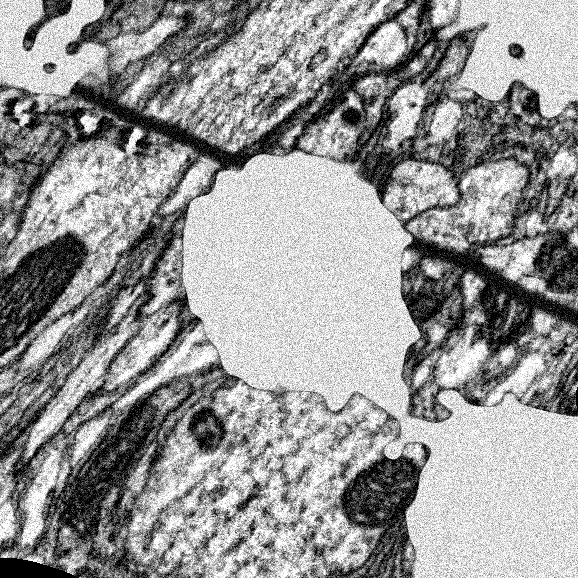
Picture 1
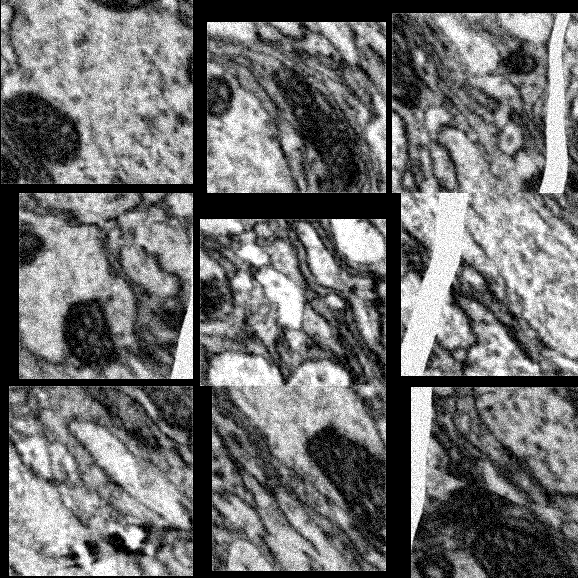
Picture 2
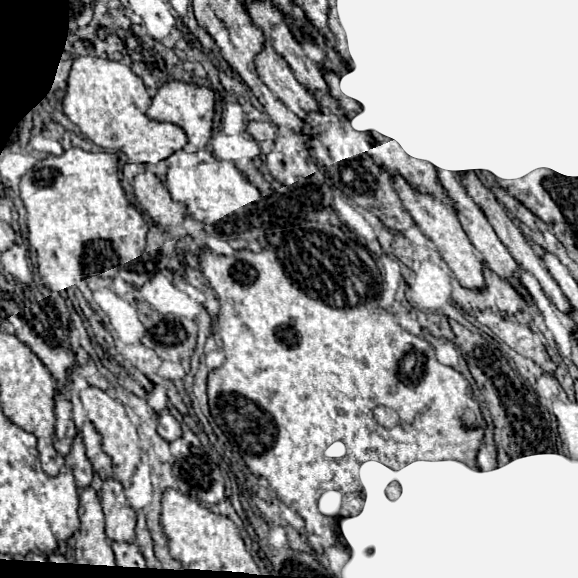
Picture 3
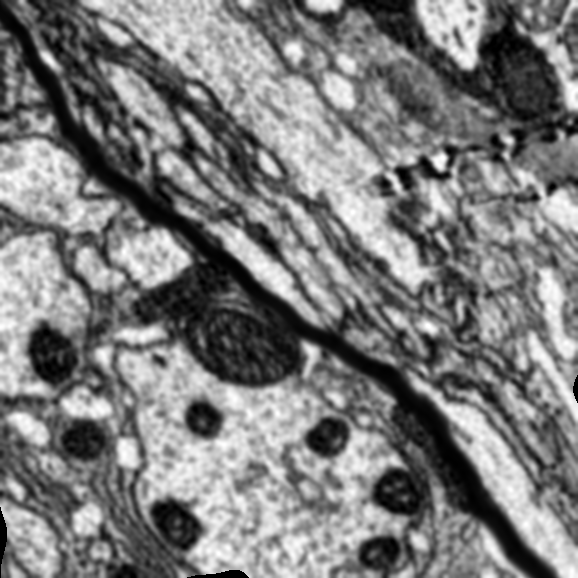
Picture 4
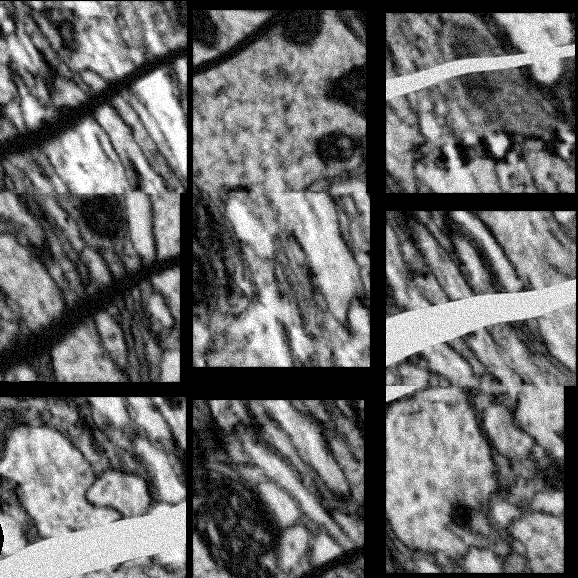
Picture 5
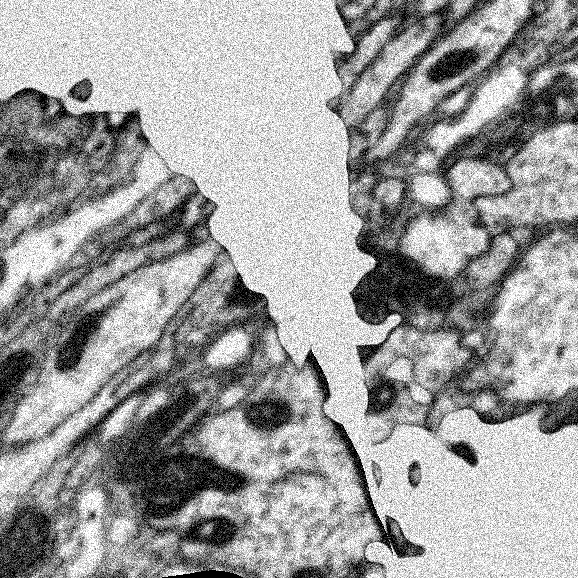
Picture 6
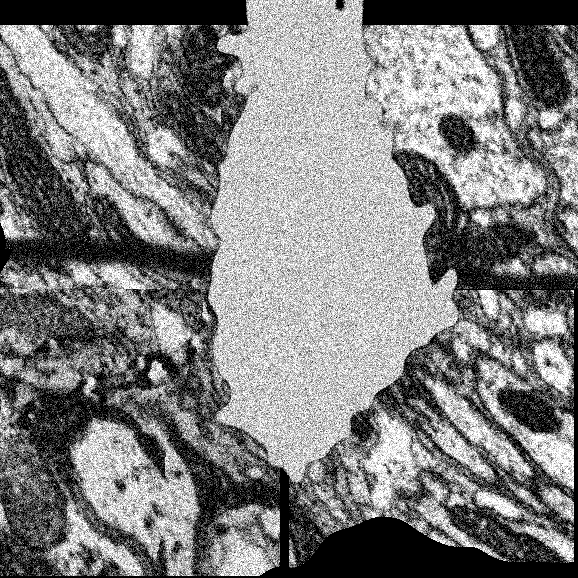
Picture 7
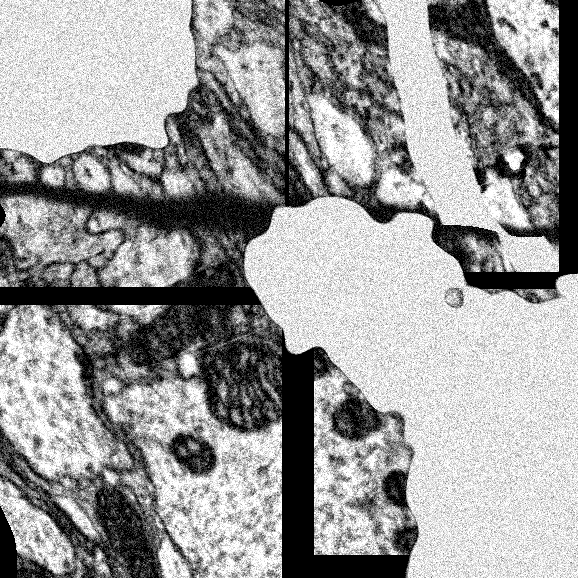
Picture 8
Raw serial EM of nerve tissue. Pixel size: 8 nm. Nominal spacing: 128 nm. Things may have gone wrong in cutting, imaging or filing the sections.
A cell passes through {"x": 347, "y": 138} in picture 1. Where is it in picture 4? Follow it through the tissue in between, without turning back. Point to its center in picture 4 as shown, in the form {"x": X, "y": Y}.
{"x": 169, "y": 162}

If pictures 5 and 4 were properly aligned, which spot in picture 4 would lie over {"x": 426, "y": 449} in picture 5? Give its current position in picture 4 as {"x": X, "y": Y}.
{"x": 13, "y": 306}

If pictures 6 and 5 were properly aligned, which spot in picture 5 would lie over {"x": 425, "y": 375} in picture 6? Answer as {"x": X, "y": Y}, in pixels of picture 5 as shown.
{"x": 544, "y": 557}

